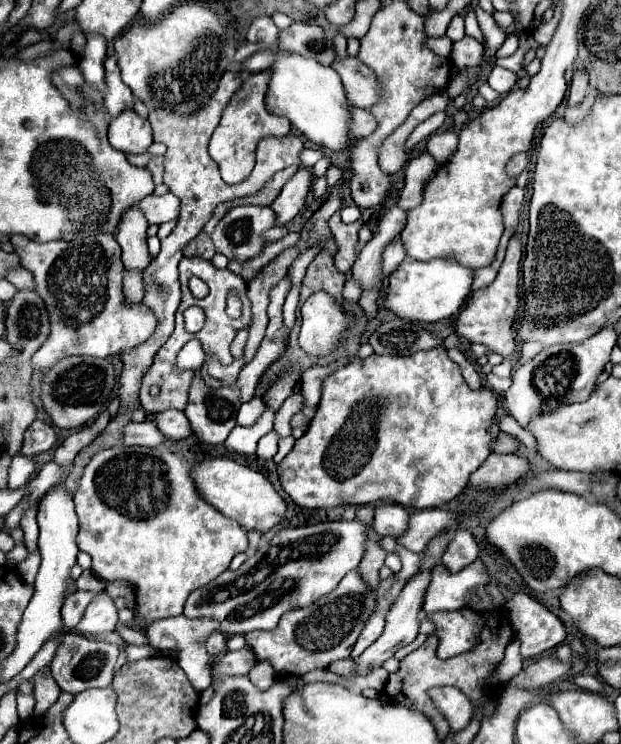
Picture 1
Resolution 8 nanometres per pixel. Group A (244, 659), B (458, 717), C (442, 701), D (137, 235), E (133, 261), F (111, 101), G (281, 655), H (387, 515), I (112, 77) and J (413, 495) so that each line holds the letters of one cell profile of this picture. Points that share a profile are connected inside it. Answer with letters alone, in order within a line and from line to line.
A
B C
D E
F I
G
H
J

